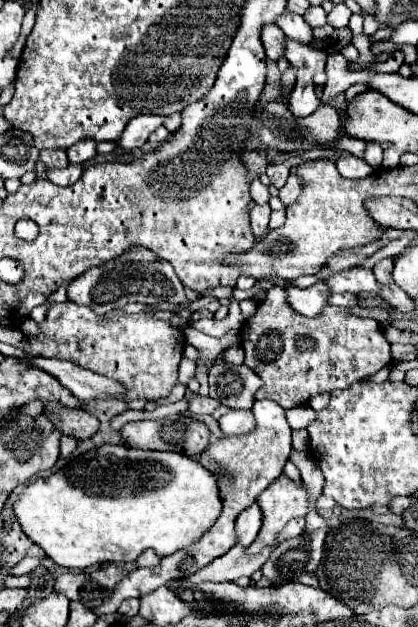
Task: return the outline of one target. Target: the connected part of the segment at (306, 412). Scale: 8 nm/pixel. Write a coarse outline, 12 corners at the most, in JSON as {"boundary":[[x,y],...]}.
{"boundary":[[305,403],[287,409],[291,429],[305,429],[315,411]]}

